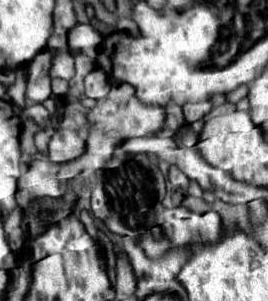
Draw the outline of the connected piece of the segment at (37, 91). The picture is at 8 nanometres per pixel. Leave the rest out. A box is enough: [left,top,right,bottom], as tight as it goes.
[26,50,54,102]

